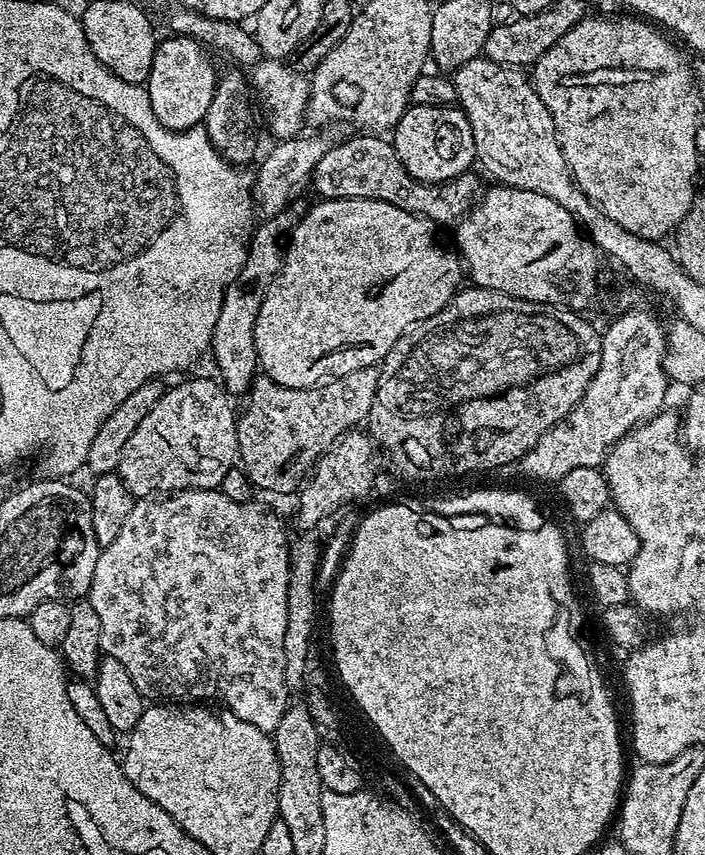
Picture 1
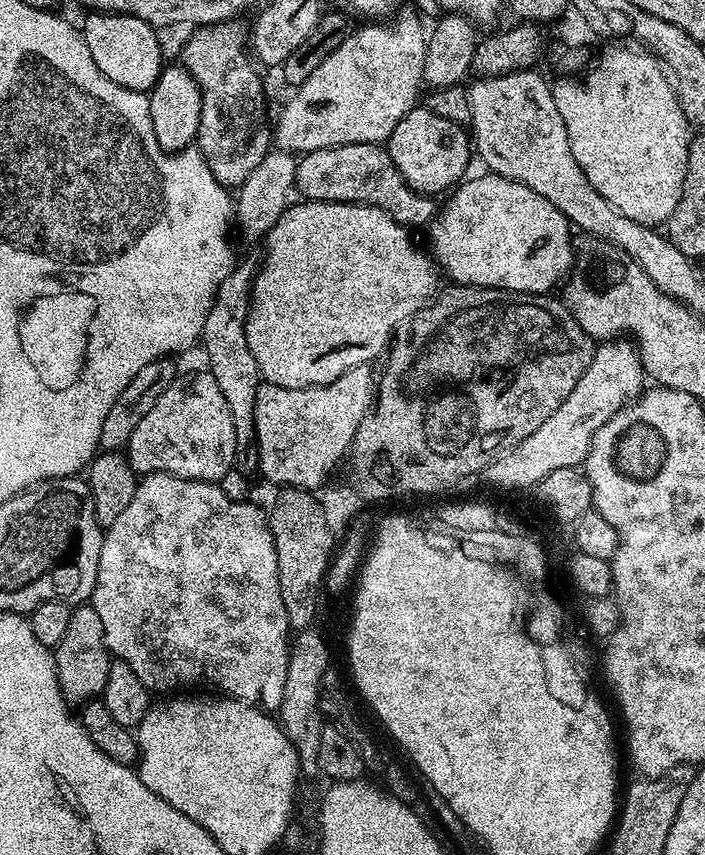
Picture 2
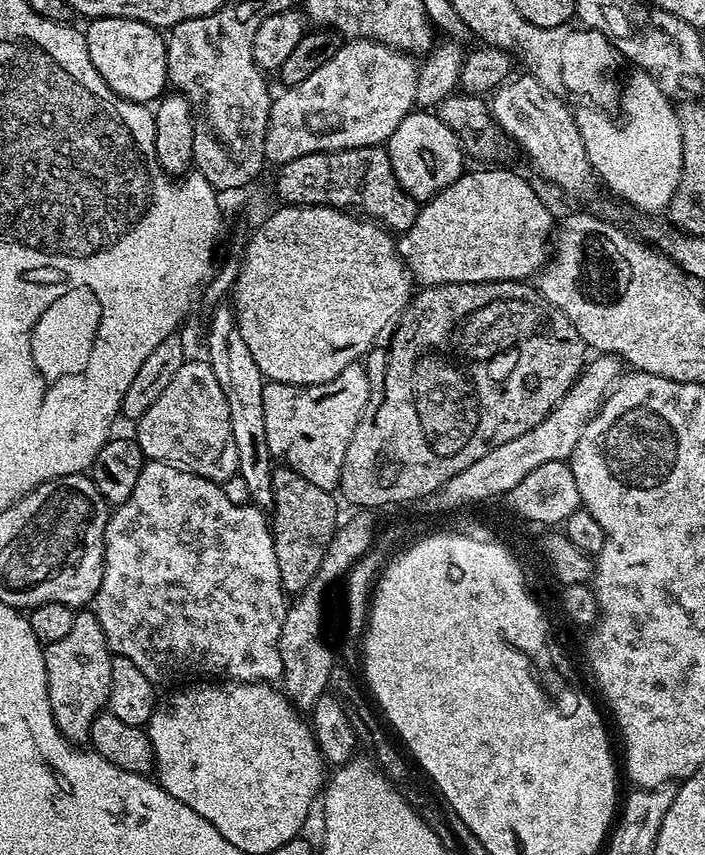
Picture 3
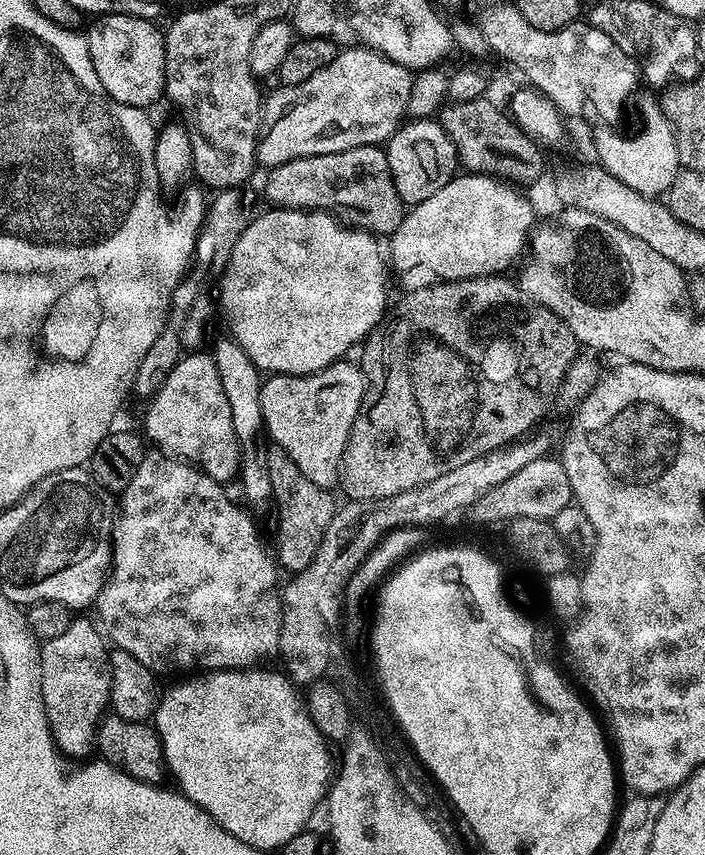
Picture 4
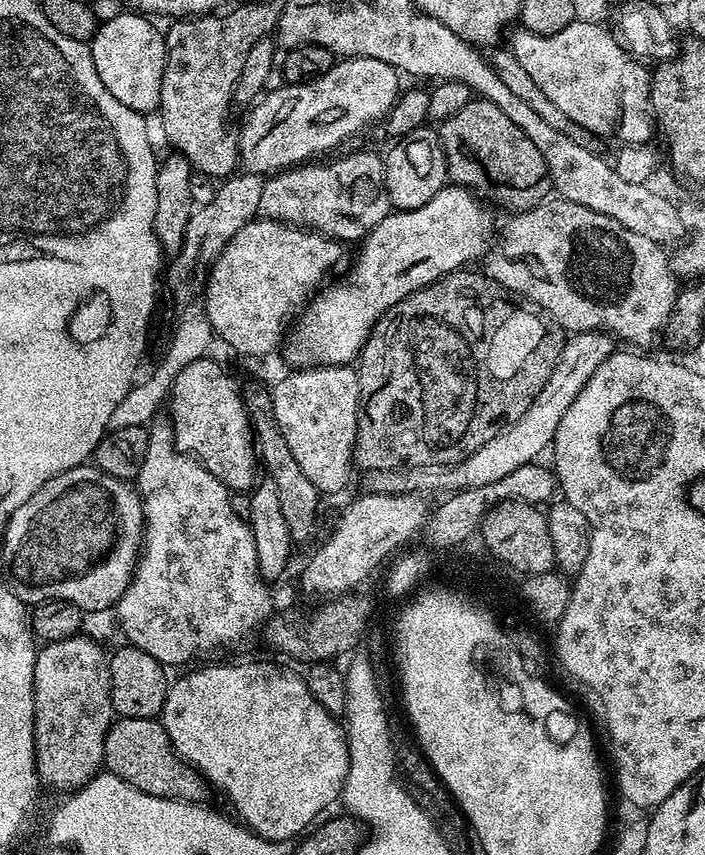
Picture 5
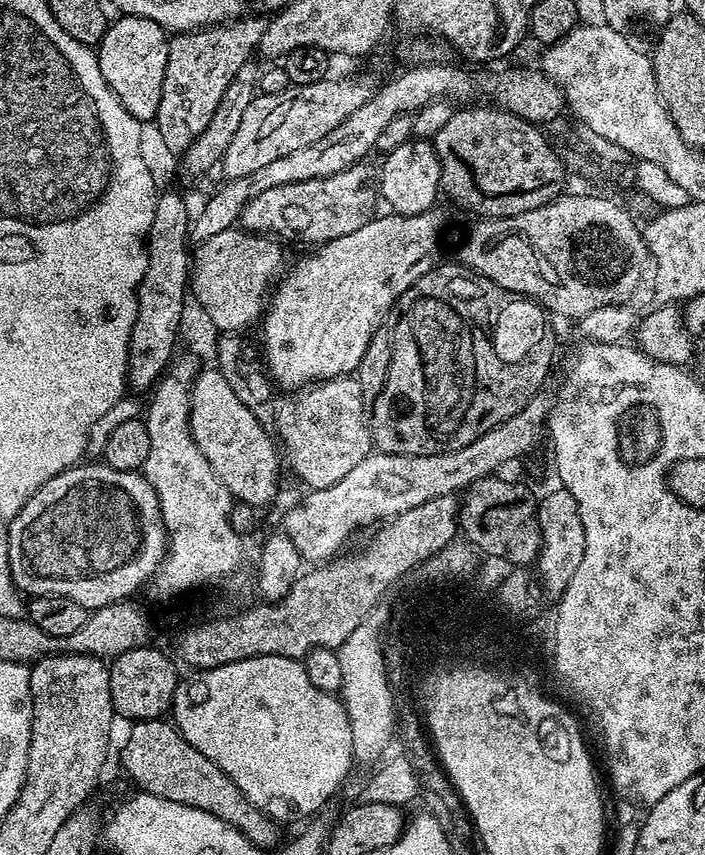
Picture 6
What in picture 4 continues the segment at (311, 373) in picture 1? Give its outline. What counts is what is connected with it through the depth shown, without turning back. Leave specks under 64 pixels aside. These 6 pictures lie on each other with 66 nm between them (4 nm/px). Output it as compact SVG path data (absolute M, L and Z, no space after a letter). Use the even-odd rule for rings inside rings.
M298 208L267 209L261 216L253 215L249 219L241 236L234 243L233 252L229 256L224 271L218 276L218 288L220 286L220 300L218 296L218 312L228 323L227 335L235 340L242 350L254 362L264 374L279 374L281 376L308 376L311 372L320 372L326 366L336 363L337 360L345 359L352 347L359 345L367 337L373 328L377 327L385 319L384 303L388 300L388 292L384 289L384 272L386 276L386 260L380 257L380 248L377 237L371 232L364 232L361 228L349 228L340 223L335 216L326 212L305 212Z

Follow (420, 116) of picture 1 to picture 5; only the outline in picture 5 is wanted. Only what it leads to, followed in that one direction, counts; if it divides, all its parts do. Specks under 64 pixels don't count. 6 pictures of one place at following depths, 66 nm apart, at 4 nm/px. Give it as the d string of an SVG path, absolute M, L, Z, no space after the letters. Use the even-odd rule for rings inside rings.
M425 126L414 130L414 134L399 137L393 143L396 145L384 156L386 190L397 209L426 206L426 202L430 202L430 198L449 183L444 143L440 141L439 131L432 129L431 132L430 128Z

